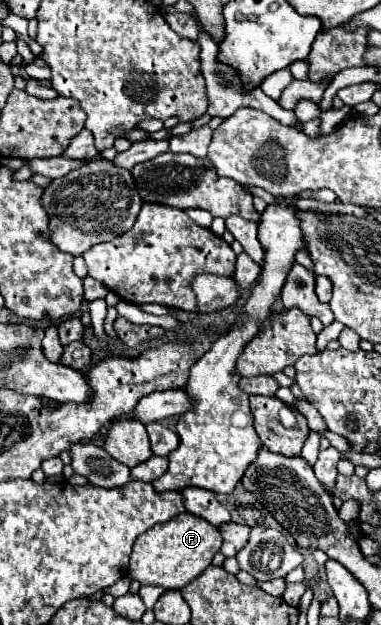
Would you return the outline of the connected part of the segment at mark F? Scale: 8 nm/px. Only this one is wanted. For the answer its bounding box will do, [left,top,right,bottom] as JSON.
[128,512,222,590]

